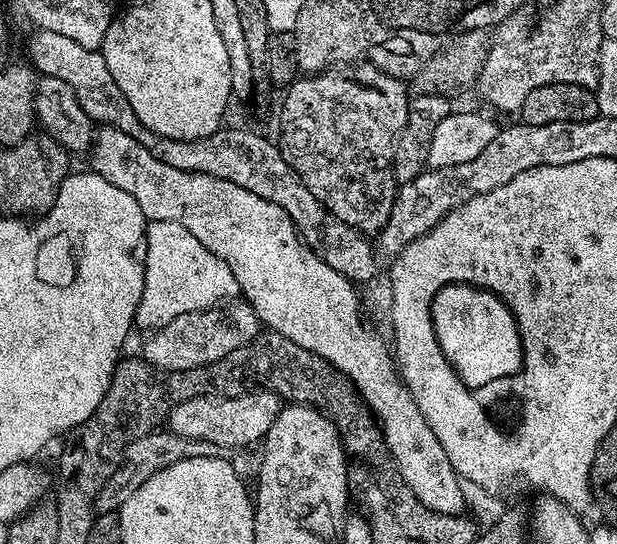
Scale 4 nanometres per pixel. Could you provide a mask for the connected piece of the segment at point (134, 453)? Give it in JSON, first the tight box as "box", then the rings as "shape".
{"box":[94,429,222,510],"shape":[[[159,429],[138,437],[136,441],[130,442],[124,449],[121,463],[117,465],[108,481],[100,489],[100,493],[94,498],[94,508],[107,510],[122,507],[124,501],[140,489],[149,477],[160,472],[161,469],[174,465],[188,457],[220,457],[222,448],[210,441],[192,441],[190,438],[180,437],[168,429]]]}

